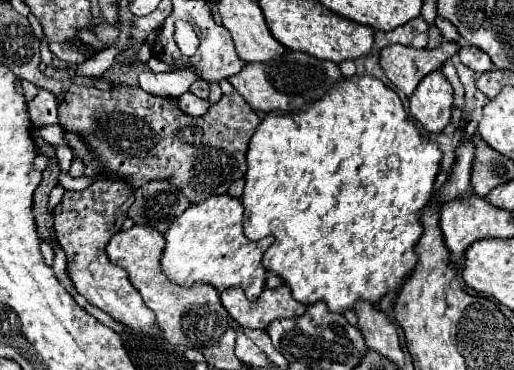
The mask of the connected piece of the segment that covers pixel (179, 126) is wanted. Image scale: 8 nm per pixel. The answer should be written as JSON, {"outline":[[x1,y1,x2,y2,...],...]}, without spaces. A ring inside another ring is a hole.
{"outline":[[71,84,59,104,59,124,81,136,101,164,97,176,123,180,135,190,153,180,167,180,179,186,191,204,199,204,213,194,227,194,229,186,245,176,249,140,261,118,237,92,223,96,203,116,189,116,179,110,175,98,153,96,139,86,121,84,103,92]]}

